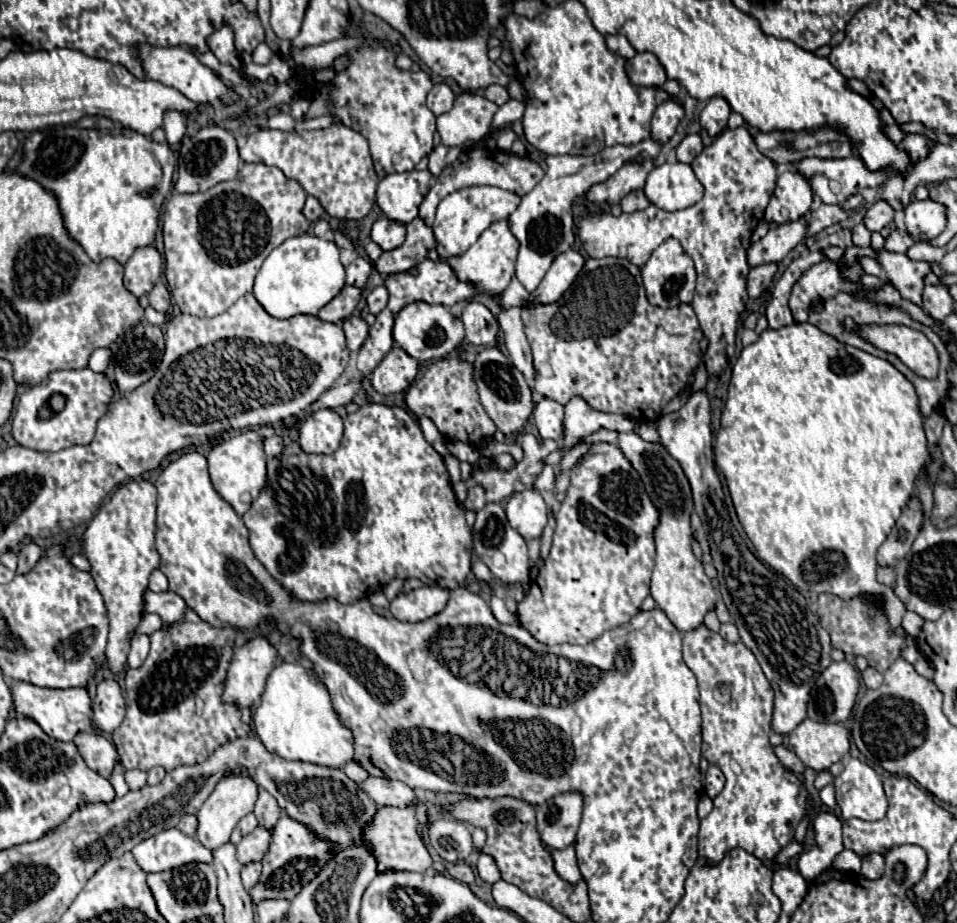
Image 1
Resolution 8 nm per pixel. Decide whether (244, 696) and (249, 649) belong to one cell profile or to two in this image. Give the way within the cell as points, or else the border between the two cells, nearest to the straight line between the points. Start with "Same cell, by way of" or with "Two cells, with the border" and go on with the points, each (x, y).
Same cell, by way of (242, 672)

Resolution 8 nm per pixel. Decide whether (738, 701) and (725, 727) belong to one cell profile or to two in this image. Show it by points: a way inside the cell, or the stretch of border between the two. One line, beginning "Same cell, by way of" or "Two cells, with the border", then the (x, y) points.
Same cell, by way of (747, 721), (733, 732)

